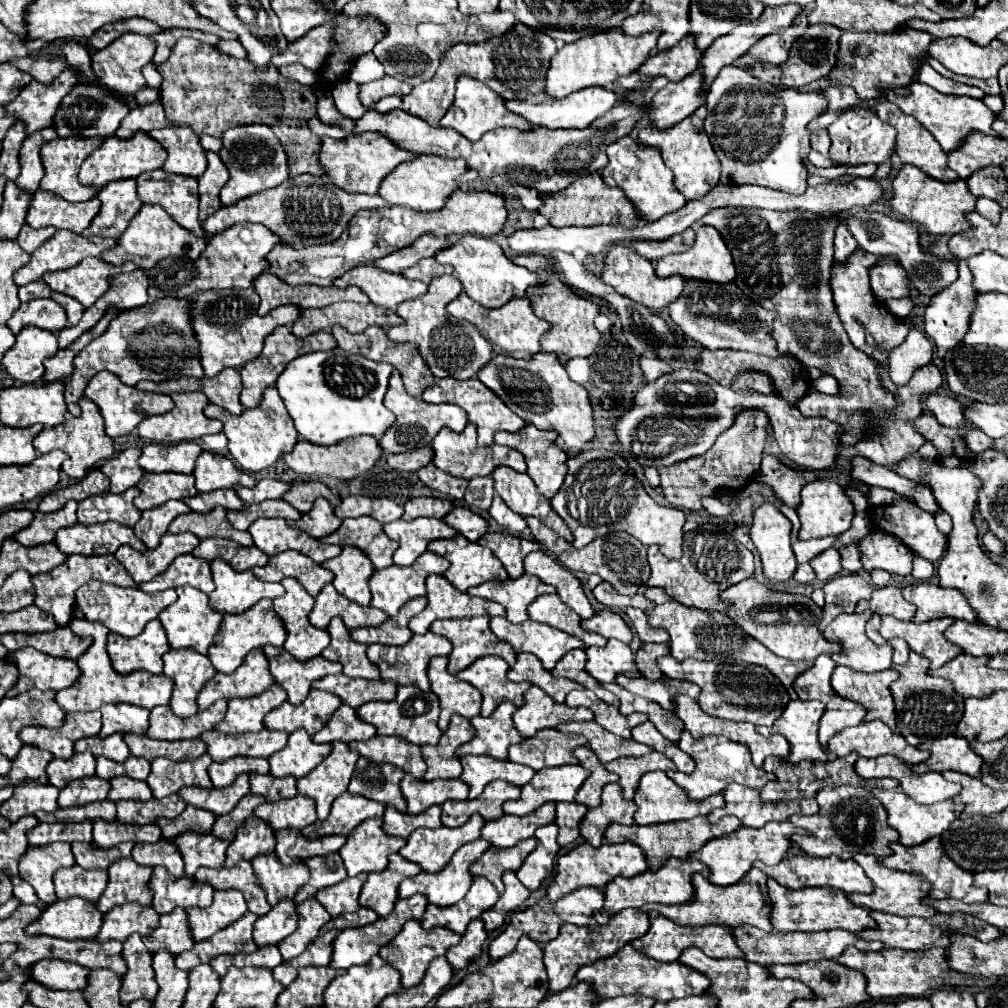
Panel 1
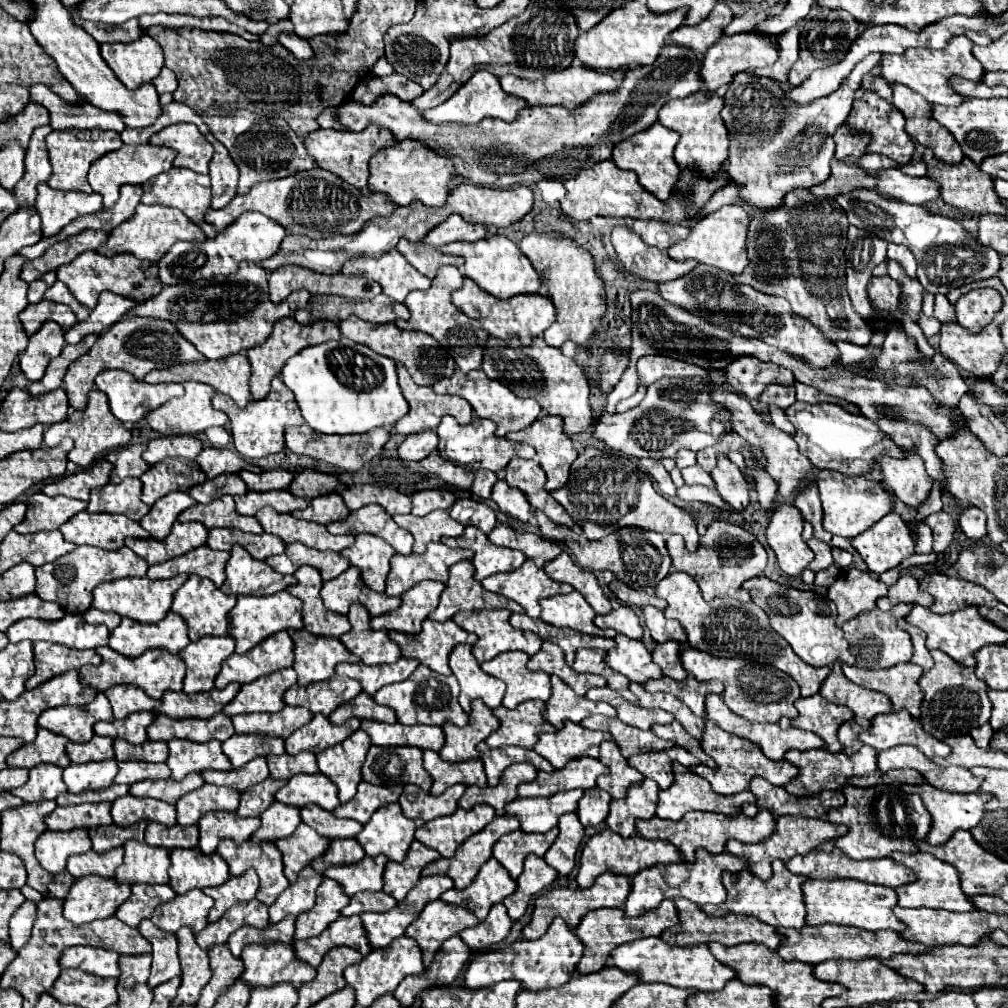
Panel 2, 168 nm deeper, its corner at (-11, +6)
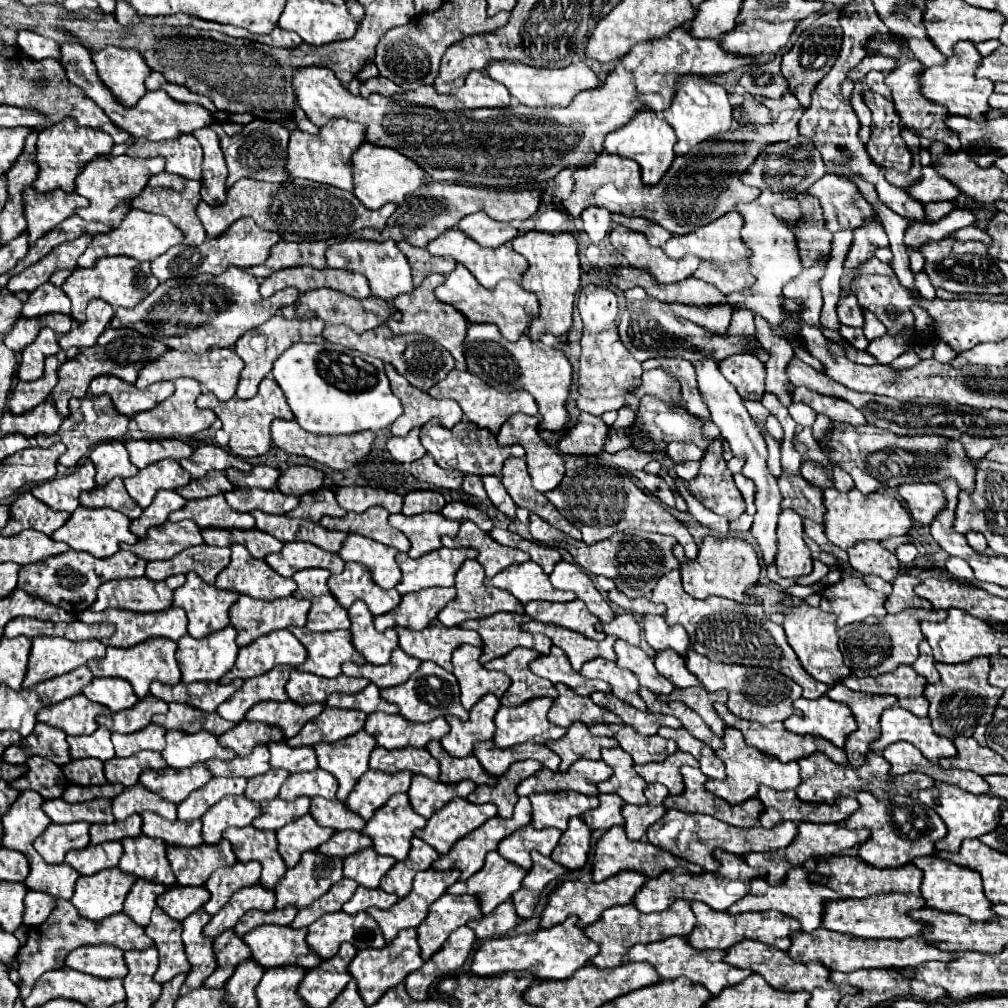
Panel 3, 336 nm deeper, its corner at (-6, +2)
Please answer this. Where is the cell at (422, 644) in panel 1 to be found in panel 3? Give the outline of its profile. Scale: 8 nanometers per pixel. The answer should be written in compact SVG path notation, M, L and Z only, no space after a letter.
M434 620L430 626L426 626L420 632L412 632L406 628L396 628L400 648L418 660L432 660L444 670L452 672L452 650L462 644L480 646L482 640L474 630L462 630L462 628L446 628L438 620Z

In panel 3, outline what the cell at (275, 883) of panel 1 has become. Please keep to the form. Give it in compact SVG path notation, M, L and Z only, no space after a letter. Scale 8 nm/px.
M308 814L298 818L298 822L292 822L290 826L284 826L282 830L278 830L276 832L278 852L280 852L286 868L294 868L304 852L316 850L332 834L334 834L334 830L326 830L326 828L318 826Z

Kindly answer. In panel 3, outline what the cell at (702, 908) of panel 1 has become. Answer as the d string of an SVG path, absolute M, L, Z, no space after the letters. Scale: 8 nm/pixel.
M804 866L798 868L790 868L786 874L786 880L776 884L776 886L768 886L762 878L754 878L750 884L750 892L740 898L730 910L728 914L744 914L744 912L762 912L763 910L778 910L784 916L790 916L794 920L800 922L800 928L804 932L816 930L820 926L820 916L822 916L822 904L824 900L834 898L834 890L830 890L828 886L820 884L820 878L806 872Z

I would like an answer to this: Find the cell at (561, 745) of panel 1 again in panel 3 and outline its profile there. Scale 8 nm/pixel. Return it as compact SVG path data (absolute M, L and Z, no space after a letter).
M574 722L560 740L548 740L546 746L562 758L560 772L566 772L568 766L572 766L580 758L598 760L602 748L616 748L618 742L614 738L594 736L590 734L586 724Z

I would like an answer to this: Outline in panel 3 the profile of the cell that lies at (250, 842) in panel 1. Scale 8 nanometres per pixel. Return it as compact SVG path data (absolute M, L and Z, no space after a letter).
M274 798L262 806L262 816L252 822L258 830L280 830L282 826L302 818L308 814L310 800L308 798L296 798L294 802L284 802L282 798Z

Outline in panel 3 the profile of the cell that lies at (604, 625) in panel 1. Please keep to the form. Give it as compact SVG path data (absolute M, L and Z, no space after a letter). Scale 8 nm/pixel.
M620 614L608 624L598 624L598 630L604 634L612 634L628 644L638 644L640 642L640 626L632 614Z

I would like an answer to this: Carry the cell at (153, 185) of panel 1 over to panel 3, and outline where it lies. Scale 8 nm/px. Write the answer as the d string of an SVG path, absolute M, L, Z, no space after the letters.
M160 172L160 174L154 174L148 180L146 188L132 200L132 208L144 210L144 212L152 212L152 214L162 214L162 216L170 218L184 232L184 236L186 236L184 242L188 246L198 246L200 242L206 240L204 226L202 226L202 222L196 216L196 206L202 200L200 198L200 188L202 188L202 184L196 182L196 180L186 180L186 178L176 176L176 174Z

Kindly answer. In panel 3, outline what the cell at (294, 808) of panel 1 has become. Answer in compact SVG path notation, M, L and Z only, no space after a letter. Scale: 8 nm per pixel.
M312 770L312 772L298 772L290 774L284 786L280 788L282 800L294 800L298 796L322 796L326 800L334 800L338 790L338 780L334 780L332 774L326 774L324 770Z

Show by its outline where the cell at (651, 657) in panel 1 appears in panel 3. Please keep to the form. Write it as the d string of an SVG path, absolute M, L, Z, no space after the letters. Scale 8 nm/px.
M662 650L656 654L654 658L656 670L668 678L676 688L688 688L688 686L696 686L700 684L684 666L684 658L680 654L676 654L674 650Z

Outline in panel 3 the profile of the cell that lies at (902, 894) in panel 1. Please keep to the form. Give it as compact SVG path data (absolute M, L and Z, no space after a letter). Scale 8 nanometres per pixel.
M924 856L924 858L914 858L914 866L918 866L924 872L922 880L922 898L926 902L926 908L942 910L942 912L954 912L972 918L974 922L986 922L994 914L990 912L990 902L982 894L982 880L974 870L966 870L962 866L954 866L954 862L940 860L936 856Z

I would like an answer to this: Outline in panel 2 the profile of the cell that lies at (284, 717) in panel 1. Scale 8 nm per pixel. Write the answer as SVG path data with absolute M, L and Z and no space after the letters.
M331 676L323 682L313 682L311 686L291 686L283 696L289 706L303 706L313 714L321 712L329 716L339 704L353 700L361 692L361 684L347 676Z

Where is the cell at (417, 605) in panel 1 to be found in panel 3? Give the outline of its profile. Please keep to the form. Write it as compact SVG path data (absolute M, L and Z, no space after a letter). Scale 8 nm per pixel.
M422 588L418 592L410 592L402 596L398 608L374 618L376 630L384 632L396 626L408 630L422 630L436 618L438 610L442 610L442 606L448 604L454 596L454 588Z

